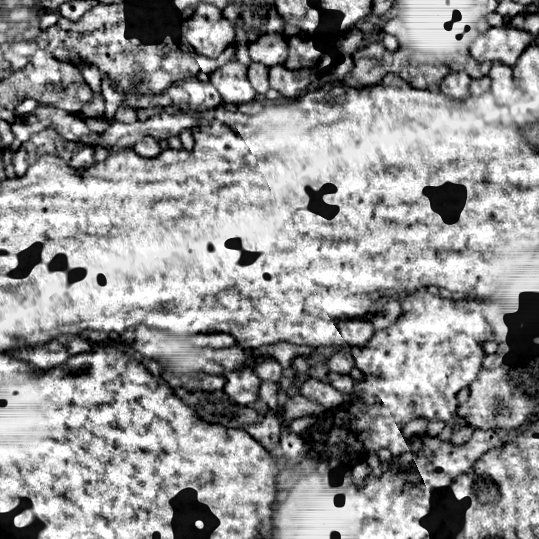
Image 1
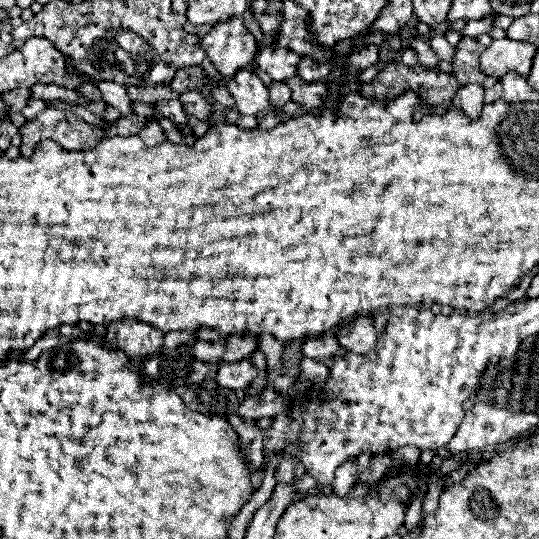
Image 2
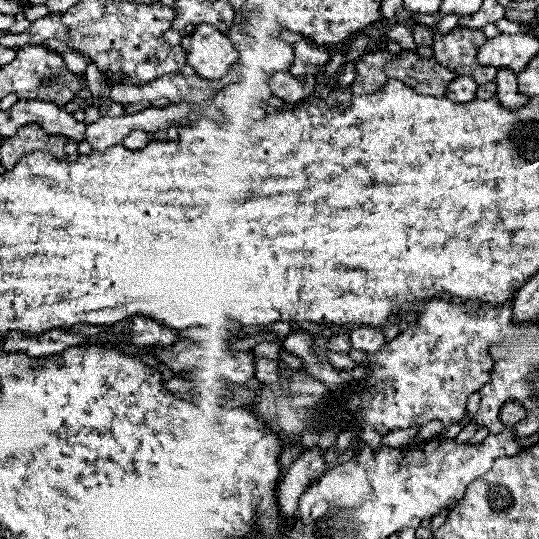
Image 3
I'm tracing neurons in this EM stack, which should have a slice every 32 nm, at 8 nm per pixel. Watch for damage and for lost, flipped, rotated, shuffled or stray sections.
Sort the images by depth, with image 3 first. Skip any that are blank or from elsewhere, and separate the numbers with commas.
3, 1, 2

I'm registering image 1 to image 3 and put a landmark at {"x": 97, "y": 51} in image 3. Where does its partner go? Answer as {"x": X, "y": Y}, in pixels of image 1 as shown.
{"x": 111, "y": 57}

